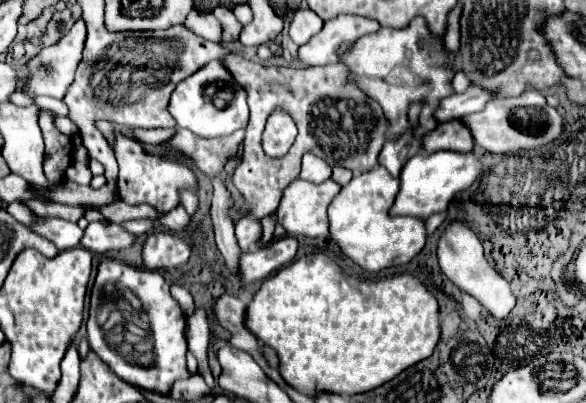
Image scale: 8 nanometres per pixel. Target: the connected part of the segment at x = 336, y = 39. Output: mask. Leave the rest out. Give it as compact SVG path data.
M336 16L324 22L324 28L312 36L304 46L300 46L298 56L302 62L310 66L326 66L326 64L336 64L338 54L336 50L340 48L342 42L352 44L360 36L370 34L380 30L380 24L372 18L362 18L362 16Z

